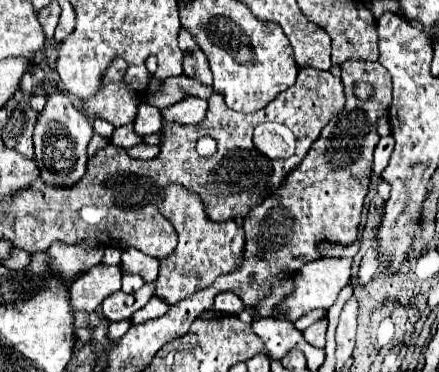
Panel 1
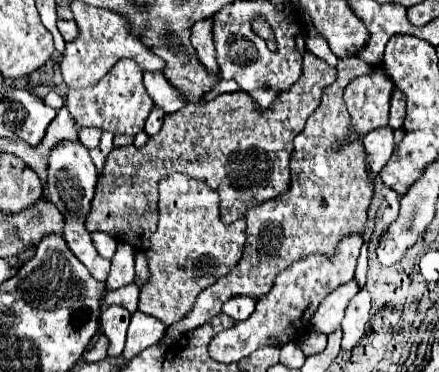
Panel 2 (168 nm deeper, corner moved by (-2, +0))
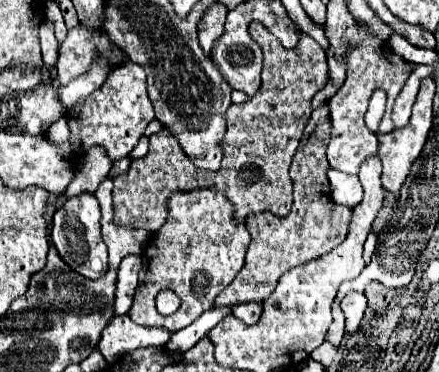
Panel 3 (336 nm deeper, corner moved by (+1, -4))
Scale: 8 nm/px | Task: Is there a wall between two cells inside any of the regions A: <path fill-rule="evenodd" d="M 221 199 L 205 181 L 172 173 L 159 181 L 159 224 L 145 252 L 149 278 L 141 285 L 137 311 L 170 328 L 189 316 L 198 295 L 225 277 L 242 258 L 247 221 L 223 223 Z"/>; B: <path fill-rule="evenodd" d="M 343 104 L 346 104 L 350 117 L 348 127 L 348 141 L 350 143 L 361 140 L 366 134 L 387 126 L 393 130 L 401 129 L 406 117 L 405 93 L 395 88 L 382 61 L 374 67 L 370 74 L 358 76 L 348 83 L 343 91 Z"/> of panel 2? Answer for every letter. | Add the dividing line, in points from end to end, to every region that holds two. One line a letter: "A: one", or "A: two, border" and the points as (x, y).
A: one
B: two, border (395, 88), (390, 95), (389, 125)

